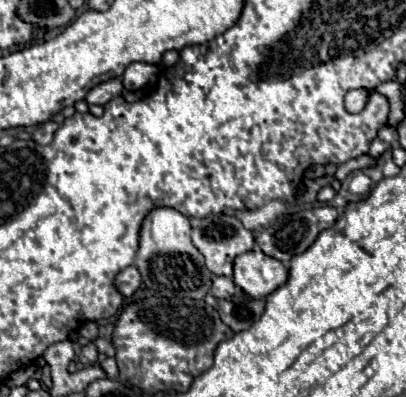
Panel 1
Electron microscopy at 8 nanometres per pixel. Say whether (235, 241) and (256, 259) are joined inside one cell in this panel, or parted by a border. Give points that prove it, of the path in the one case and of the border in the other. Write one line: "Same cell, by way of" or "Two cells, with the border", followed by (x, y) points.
Two cells, with the border (233, 279), (234, 260), (240, 254), (245, 254), (246, 252), (249, 252), (250, 250), (253, 250), (255, 249), (255, 247), (257, 247)

